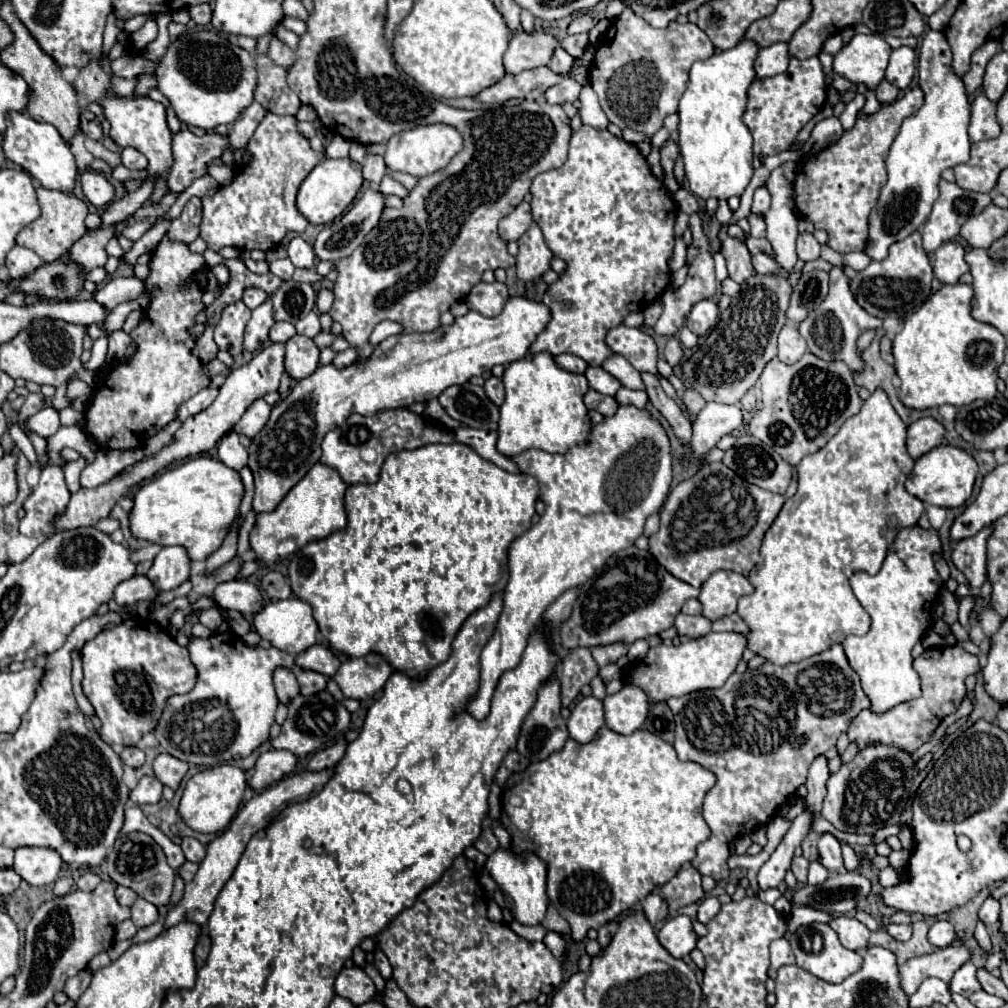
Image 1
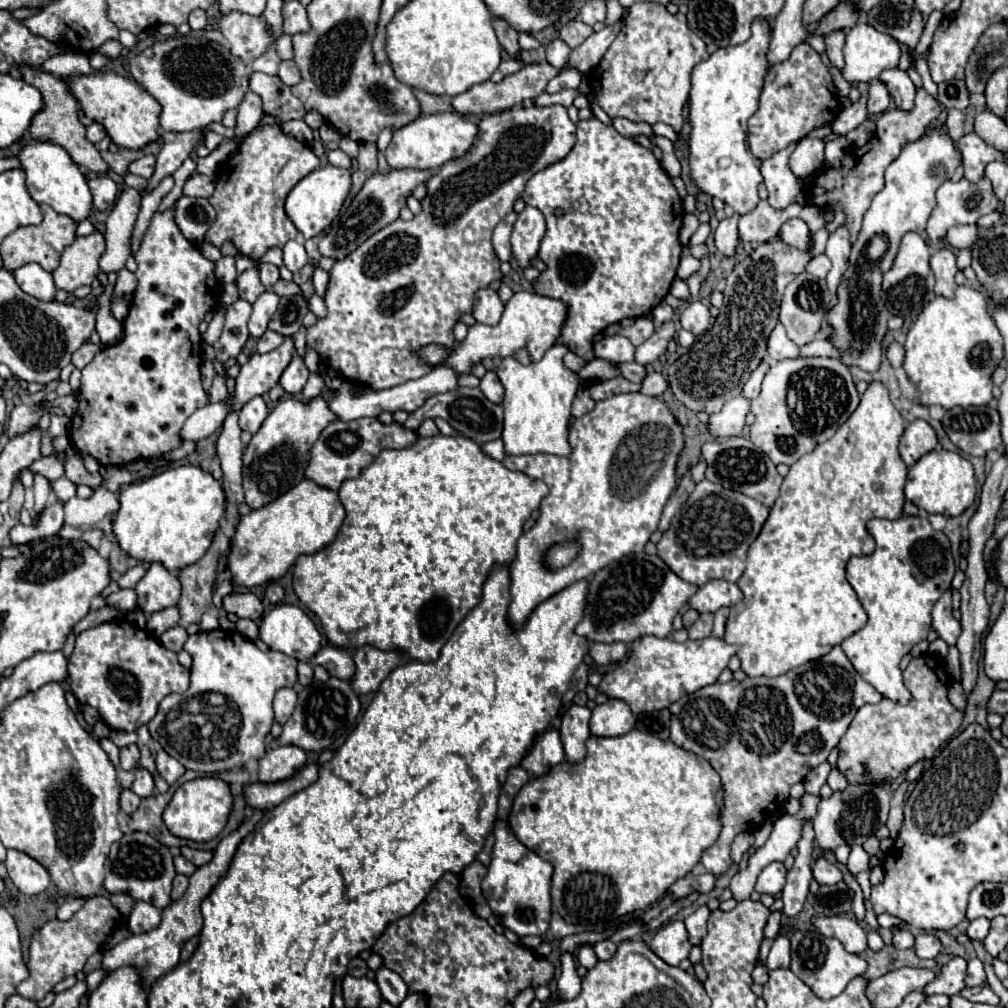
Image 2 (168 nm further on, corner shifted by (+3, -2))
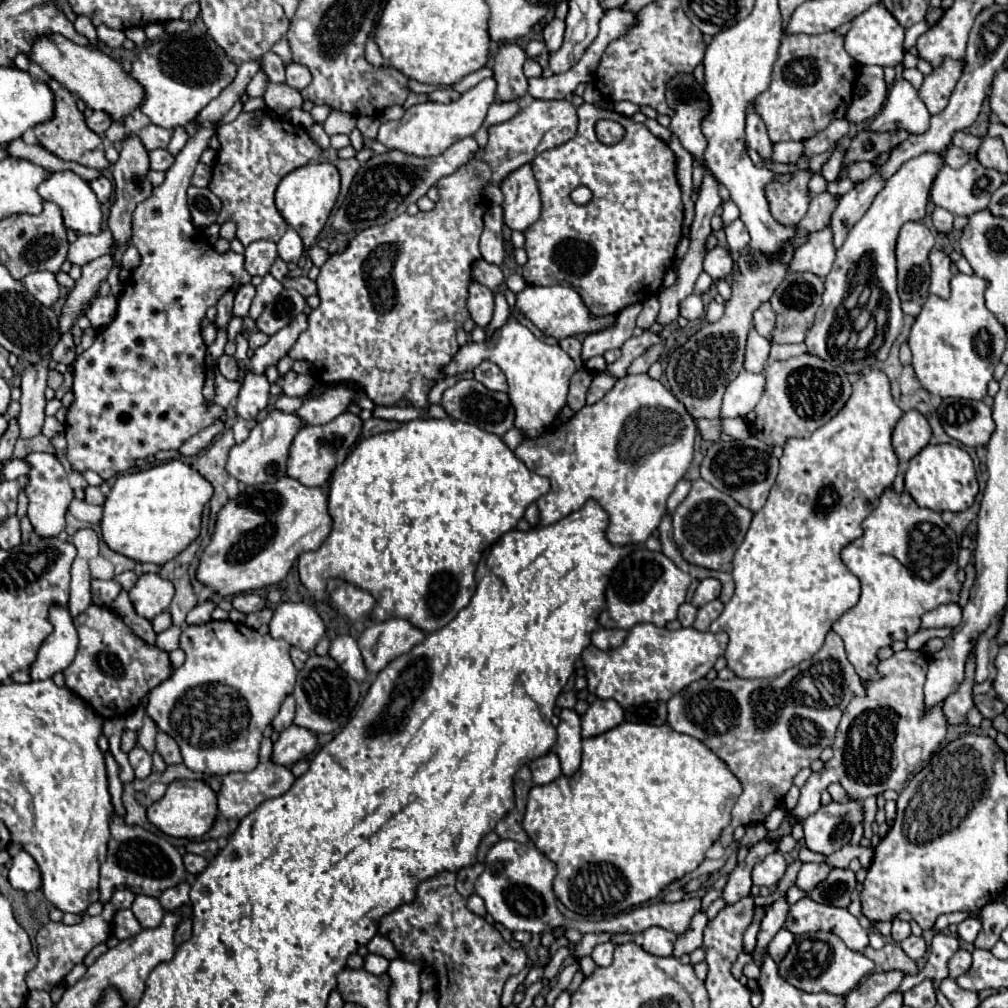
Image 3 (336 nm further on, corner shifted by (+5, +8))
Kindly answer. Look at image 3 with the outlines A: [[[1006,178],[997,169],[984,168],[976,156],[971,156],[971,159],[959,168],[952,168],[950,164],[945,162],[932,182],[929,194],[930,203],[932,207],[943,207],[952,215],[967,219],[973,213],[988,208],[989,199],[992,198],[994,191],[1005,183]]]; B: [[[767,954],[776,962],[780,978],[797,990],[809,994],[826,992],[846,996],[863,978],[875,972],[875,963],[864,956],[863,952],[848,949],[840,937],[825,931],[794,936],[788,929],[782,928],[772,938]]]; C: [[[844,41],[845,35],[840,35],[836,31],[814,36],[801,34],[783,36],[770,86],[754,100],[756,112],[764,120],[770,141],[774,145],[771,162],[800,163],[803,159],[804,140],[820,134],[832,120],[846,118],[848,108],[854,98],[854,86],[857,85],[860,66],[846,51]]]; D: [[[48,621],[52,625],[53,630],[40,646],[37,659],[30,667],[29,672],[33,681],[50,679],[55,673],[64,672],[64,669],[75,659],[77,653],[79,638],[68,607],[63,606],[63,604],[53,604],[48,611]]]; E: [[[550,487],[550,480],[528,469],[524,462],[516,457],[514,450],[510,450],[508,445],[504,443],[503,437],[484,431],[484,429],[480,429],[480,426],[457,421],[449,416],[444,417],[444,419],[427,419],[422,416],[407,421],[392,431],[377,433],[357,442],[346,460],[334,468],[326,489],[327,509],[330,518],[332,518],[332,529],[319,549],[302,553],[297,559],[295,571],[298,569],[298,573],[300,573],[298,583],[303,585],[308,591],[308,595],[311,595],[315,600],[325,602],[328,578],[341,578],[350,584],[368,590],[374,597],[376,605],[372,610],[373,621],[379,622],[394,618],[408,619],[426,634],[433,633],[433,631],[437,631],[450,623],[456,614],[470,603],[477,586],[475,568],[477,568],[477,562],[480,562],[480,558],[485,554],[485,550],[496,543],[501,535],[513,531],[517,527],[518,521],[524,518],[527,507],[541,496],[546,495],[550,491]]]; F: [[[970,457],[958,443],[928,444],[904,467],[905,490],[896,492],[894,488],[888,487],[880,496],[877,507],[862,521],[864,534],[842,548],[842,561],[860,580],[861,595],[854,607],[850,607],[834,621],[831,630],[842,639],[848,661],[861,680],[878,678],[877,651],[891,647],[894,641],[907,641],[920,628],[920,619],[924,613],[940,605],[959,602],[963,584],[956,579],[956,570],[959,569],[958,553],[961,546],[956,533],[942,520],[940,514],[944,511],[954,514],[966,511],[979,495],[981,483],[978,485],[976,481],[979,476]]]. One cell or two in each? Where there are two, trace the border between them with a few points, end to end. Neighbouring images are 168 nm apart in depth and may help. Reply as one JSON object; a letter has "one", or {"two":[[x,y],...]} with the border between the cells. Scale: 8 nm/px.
{"A":"one","B":{"two":[[795,936],[787,952],[777,964]]},"C":{"two":[[802,142],[800,140],[785,140],[773,143]]},"D":"one","E":"one","F":{"two":[[904,490],[920,506],[940,513]]}}

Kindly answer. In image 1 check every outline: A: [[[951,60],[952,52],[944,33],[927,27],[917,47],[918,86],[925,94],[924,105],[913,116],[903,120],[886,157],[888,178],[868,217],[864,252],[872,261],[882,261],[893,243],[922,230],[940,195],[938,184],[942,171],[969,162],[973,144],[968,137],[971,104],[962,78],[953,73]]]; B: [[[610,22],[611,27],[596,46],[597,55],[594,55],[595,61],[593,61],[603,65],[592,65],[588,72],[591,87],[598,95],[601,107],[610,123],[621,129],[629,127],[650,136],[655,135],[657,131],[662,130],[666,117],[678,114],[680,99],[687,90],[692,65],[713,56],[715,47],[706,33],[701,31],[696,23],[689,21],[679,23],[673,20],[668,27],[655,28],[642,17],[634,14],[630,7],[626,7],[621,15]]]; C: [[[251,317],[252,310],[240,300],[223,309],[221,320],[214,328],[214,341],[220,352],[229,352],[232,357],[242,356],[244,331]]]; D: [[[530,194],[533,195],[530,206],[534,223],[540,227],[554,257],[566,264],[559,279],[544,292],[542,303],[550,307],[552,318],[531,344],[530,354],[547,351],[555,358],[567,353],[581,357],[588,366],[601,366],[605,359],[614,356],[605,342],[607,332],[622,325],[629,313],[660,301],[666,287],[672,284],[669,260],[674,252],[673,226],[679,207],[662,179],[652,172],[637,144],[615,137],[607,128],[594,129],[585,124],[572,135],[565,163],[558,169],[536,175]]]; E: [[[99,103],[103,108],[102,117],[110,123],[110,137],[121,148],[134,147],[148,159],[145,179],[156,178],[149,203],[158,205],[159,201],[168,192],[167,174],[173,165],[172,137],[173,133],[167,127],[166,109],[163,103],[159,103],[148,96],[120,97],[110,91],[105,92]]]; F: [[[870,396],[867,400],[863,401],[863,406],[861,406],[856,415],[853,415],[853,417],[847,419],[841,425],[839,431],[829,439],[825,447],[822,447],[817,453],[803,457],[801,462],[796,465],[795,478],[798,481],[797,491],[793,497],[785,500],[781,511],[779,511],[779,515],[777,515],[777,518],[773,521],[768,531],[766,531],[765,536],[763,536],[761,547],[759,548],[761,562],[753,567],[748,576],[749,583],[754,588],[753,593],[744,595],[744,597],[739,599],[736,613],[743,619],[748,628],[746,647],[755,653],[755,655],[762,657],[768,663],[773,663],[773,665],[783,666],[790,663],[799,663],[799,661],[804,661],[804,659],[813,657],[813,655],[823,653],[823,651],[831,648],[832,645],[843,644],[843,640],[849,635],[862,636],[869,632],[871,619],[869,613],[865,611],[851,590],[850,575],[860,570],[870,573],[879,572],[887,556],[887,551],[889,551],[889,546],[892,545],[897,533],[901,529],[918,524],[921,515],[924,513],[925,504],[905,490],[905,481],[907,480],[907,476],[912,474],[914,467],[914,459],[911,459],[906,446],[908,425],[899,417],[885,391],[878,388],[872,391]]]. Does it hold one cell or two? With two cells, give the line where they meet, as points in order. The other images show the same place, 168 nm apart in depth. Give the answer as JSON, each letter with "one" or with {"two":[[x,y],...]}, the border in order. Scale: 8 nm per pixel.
{"A":"one","B":"one","C":"one","D":"one","E":"one","F":"one"}

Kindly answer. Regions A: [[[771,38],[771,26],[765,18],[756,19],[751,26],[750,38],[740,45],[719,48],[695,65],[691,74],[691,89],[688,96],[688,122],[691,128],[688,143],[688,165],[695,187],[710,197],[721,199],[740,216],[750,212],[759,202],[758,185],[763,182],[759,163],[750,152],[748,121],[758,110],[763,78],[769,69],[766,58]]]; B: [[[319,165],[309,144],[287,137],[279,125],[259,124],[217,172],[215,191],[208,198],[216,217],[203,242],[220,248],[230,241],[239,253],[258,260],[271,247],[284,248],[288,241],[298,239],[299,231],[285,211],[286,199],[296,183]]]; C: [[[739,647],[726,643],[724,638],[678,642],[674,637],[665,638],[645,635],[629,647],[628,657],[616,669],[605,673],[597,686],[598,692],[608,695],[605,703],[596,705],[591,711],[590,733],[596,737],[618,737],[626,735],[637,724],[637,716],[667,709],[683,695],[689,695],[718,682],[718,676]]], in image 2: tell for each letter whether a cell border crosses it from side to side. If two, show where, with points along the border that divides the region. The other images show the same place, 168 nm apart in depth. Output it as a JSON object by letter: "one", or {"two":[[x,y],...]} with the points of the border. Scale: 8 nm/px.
{"A":"one","B":"one","C":{"two":[[610,698],[621,698],[636,716]]}}

